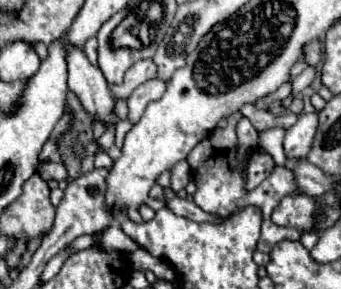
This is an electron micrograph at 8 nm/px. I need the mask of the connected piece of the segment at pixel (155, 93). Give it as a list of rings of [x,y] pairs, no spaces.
[[[152,78],[152,80],[144,82],[144,86],[138,86],[128,98],[128,120],[132,124],[136,124],[140,120],[140,116],[144,114],[144,108],[150,102],[158,100],[164,94],[164,90],[166,90],[166,84],[160,82],[158,78]]]

